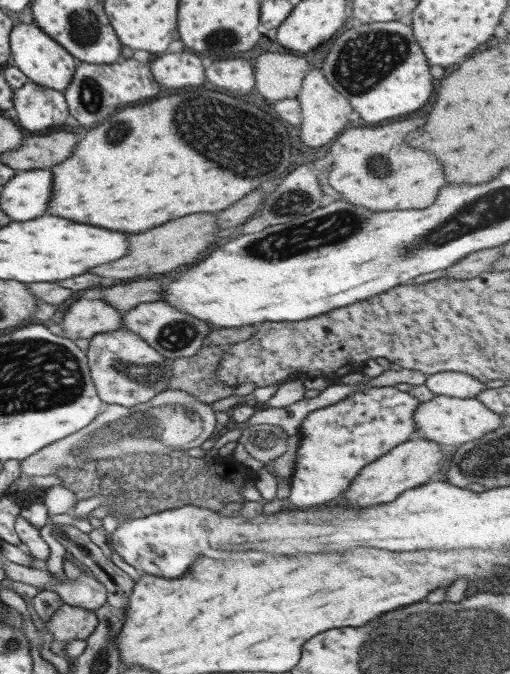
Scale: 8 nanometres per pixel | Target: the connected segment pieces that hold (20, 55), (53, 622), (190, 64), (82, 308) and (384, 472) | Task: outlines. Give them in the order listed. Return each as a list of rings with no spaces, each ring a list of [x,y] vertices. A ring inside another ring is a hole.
[[[35,22],[17,24],[15,28],[12,27],[11,34],[9,34],[9,50],[9,63],[16,66],[19,72],[27,76],[29,82],[33,84],[62,91],[74,74],[76,61],[73,56],[63,46],[53,42],[47,34],[43,34]]]
[[[61,604],[43,623],[45,632],[51,634],[52,640],[61,642],[63,647],[71,640],[85,640],[97,625],[93,610]]]
[[[163,54],[149,64],[151,76],[163,88],[199,86],[206,82],[203,66],[193,54]]]
[[[79,298],[69,304],[61,314],[61,337],[90,339],[95,334],[111,332],[121,328],[121,315],[117,308],[105,300]]]
[[[425,438],[407,440],[394,449],[389,450],[383,457],[377,458],[375,462],[359,469],[359,476],[355,476],[347,489],[338,497],[336,502],[344,506],[377,506],[387,504],[399,497],[399,494],[419,487],[428,481],[429,477],[437,471],[438,464],[442,457],[447,457],[447,449],[437,445],[435,442],[427,441]]]

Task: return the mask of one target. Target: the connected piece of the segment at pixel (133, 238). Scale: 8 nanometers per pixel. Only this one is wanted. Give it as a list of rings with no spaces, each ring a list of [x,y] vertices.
[[[189,214],[185,218],[171,220],[171,222],[165,222],[161,226],[155,226],[147,232],[131,234],[131,236],[127,236],[127,254],[123,258],[109,262],[109,264],[103,264],[103,266],[95,266],[87,272],[93,276],[101,276],[101,278],[124,280],[143,276],[143,272],[145,274],[161,274],[167,270],[175,270],[179,266],[187,266],[199,258],[193,254],[207,252],[211,246],[215,246],[214,236],[219,228],[211,218],[214,218],[211,214]]]

